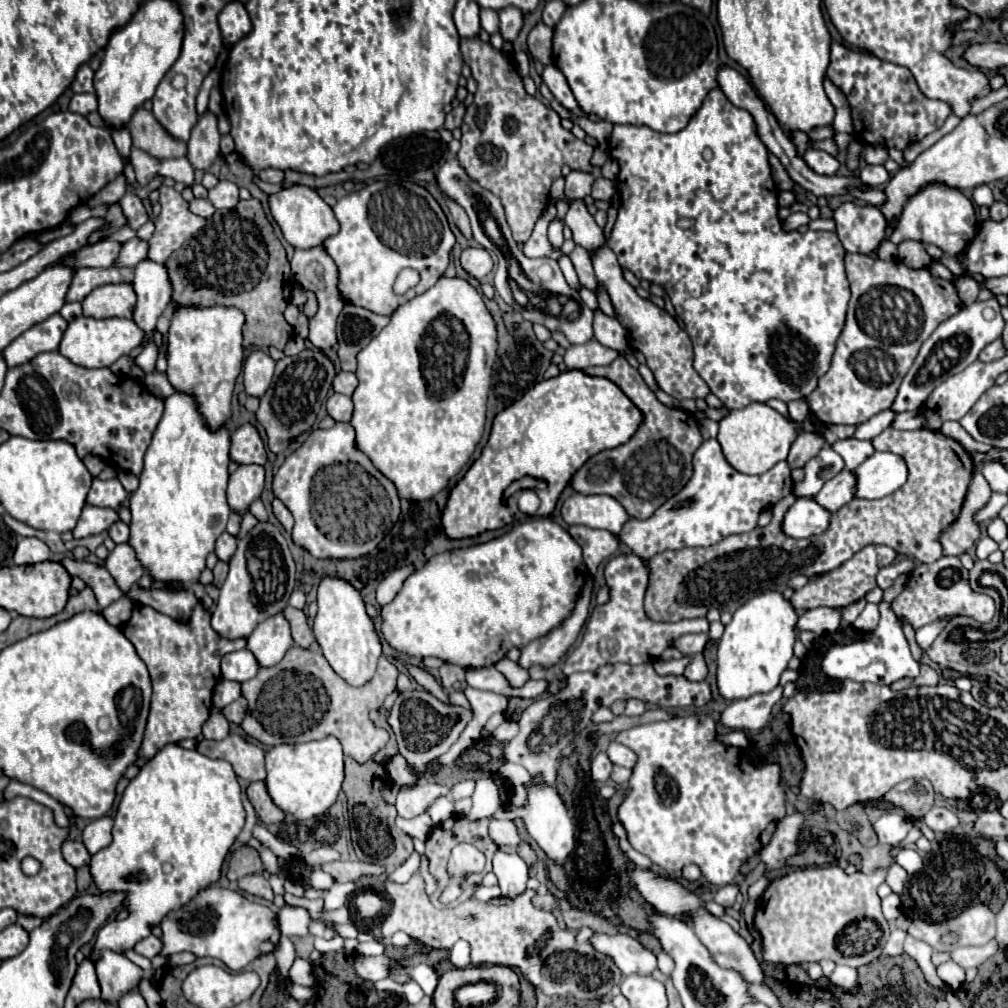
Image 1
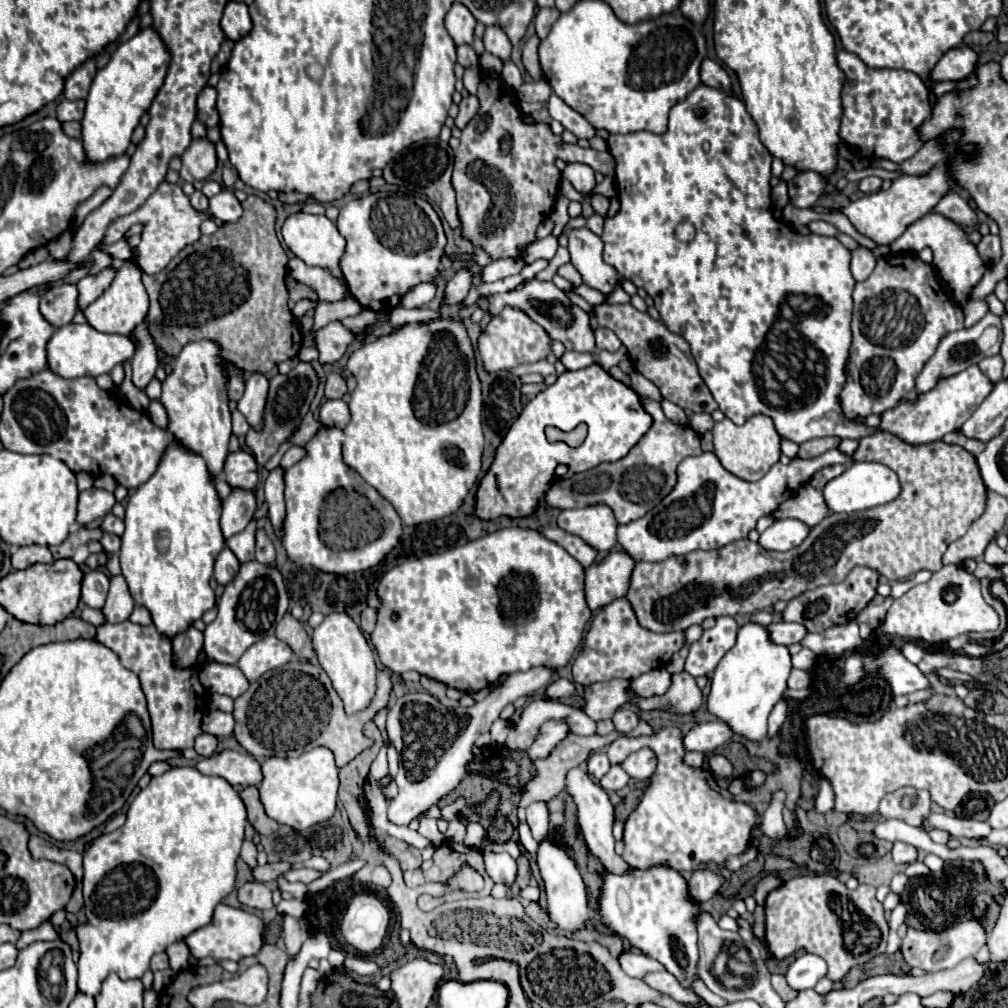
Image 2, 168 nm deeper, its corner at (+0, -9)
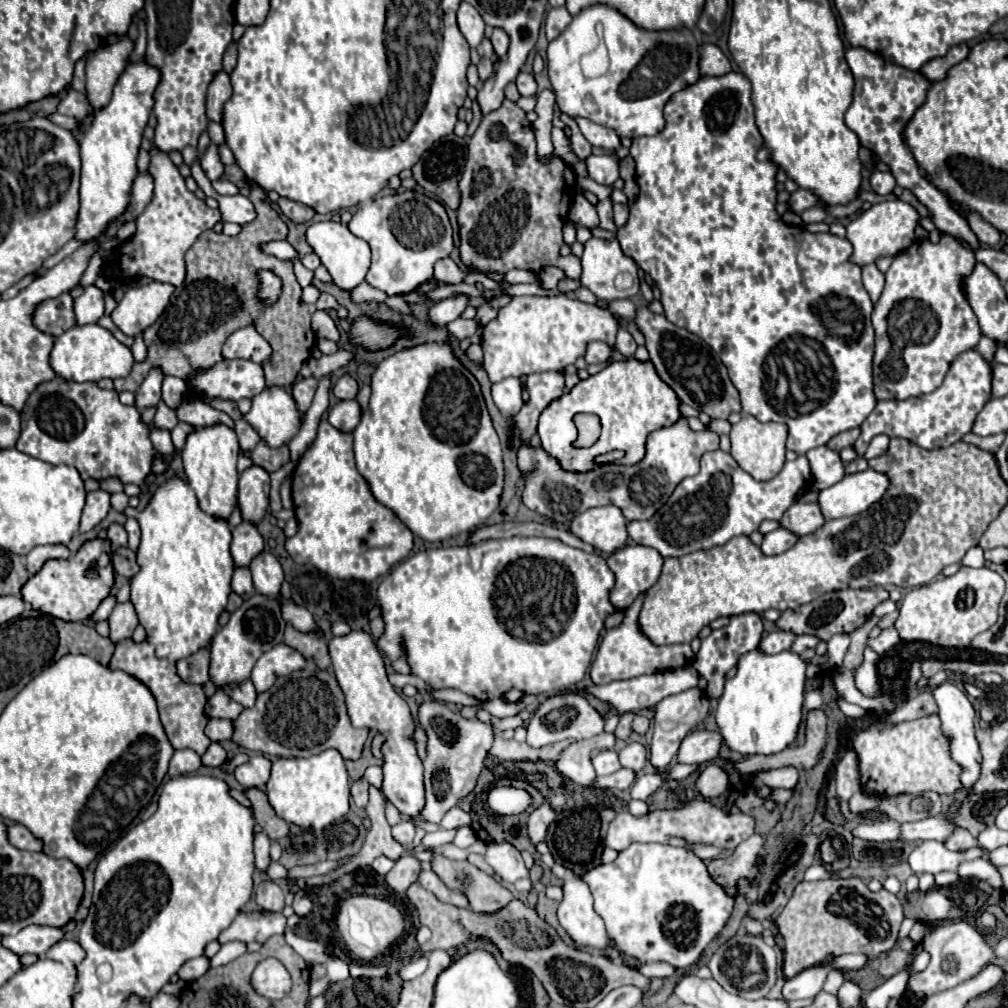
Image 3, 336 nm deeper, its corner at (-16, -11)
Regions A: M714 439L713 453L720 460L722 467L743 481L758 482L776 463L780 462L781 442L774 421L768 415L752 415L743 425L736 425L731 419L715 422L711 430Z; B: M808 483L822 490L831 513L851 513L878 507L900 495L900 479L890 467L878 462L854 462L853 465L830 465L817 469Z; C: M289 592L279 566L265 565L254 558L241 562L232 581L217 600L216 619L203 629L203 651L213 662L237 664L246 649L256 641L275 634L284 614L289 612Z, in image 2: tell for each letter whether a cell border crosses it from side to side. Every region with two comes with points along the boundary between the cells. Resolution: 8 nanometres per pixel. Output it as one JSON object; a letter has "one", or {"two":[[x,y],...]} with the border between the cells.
{"A":"one","B":{"two":[[847,466],[834,477],[822,490]]},"C":"one"}

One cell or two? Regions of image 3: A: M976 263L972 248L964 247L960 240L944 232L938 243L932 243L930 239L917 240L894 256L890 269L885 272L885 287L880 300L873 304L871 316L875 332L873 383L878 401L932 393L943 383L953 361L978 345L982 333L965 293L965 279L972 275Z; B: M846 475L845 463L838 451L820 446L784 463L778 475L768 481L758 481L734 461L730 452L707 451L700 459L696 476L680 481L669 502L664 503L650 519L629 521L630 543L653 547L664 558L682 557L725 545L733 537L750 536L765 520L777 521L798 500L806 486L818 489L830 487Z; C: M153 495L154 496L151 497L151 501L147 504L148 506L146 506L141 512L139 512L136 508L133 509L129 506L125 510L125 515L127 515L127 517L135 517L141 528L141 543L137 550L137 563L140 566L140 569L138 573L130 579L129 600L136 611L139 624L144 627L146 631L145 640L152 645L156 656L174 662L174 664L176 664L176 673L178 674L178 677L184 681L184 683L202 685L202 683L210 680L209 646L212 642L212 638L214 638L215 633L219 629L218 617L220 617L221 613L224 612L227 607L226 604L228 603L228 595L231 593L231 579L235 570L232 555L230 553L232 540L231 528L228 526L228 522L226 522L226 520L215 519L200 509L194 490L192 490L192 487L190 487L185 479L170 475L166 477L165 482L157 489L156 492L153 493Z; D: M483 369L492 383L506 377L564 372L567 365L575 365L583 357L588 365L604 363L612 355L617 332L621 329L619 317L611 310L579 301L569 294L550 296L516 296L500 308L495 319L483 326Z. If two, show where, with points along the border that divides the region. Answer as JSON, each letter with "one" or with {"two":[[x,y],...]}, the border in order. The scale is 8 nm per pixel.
{"A":"one","B":{"two":[[805,455],[811,474],[810,484]]},"C":{"two":[[208,648],[200,648],[194,654],[185,656],[175,663]]},"D":{"two":[[611,345],[599,340],[592,341],[586,347],[583,357]]}}

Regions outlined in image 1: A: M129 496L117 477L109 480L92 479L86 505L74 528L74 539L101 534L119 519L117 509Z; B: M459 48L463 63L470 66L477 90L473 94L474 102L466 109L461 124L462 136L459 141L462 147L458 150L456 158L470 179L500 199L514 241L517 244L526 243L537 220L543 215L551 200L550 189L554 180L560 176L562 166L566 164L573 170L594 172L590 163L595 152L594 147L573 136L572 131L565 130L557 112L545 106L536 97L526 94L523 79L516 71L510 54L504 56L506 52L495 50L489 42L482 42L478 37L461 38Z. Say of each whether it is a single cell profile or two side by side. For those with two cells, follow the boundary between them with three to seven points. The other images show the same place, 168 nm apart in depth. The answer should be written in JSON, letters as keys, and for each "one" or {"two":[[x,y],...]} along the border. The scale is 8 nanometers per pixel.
{"A":{"two":[[86,505],[112,507],[116,510]]},"B":"one"}

